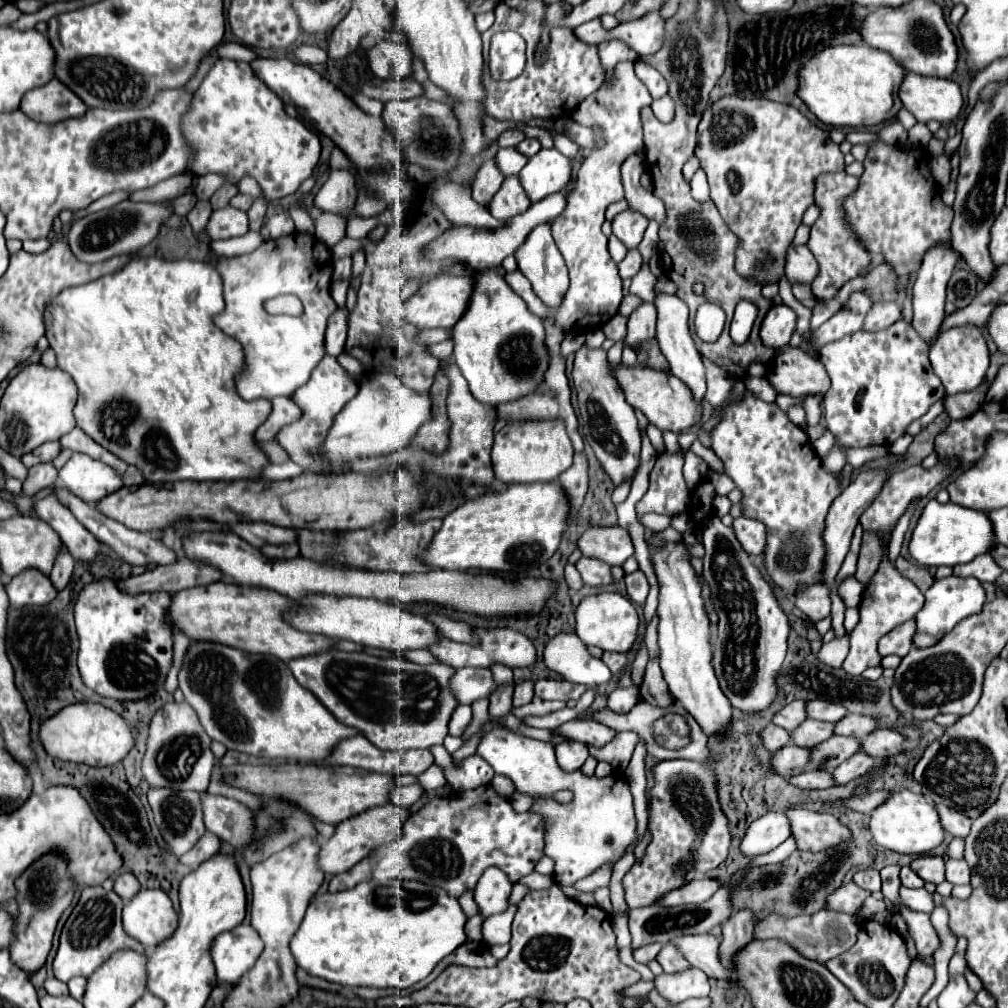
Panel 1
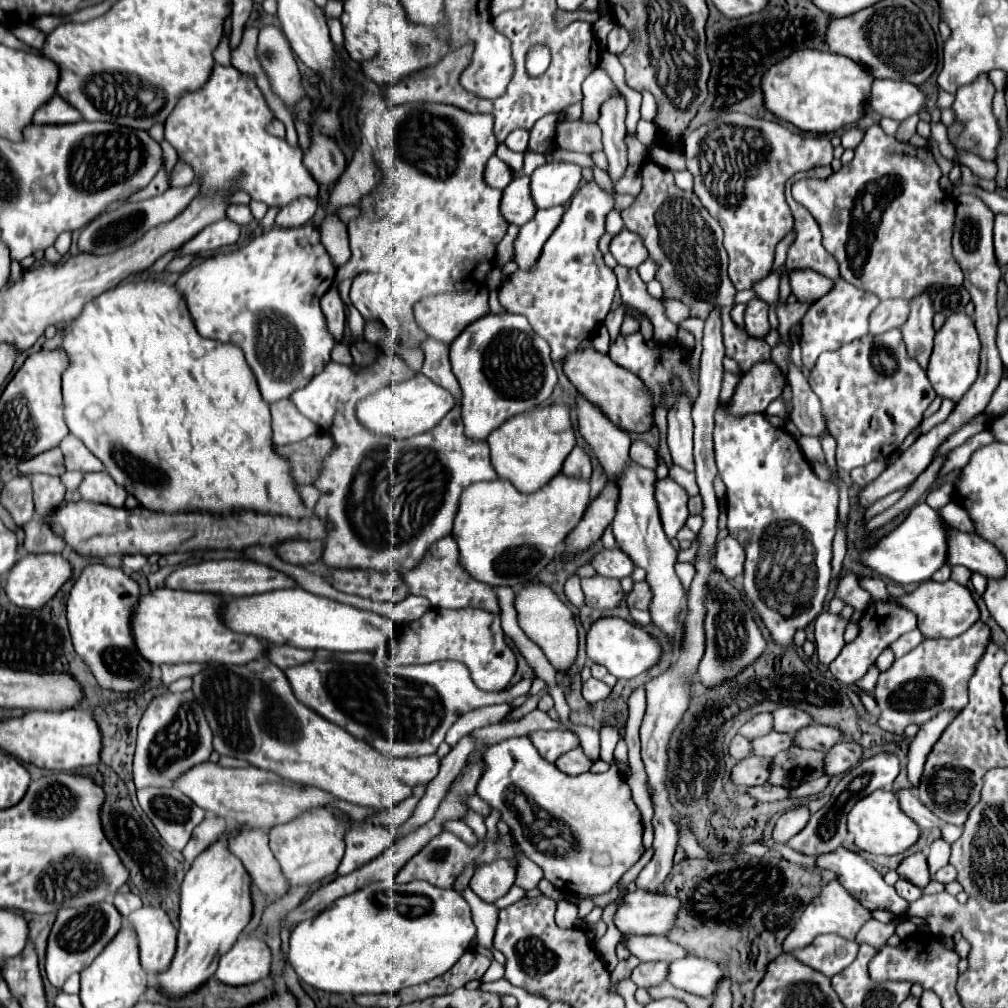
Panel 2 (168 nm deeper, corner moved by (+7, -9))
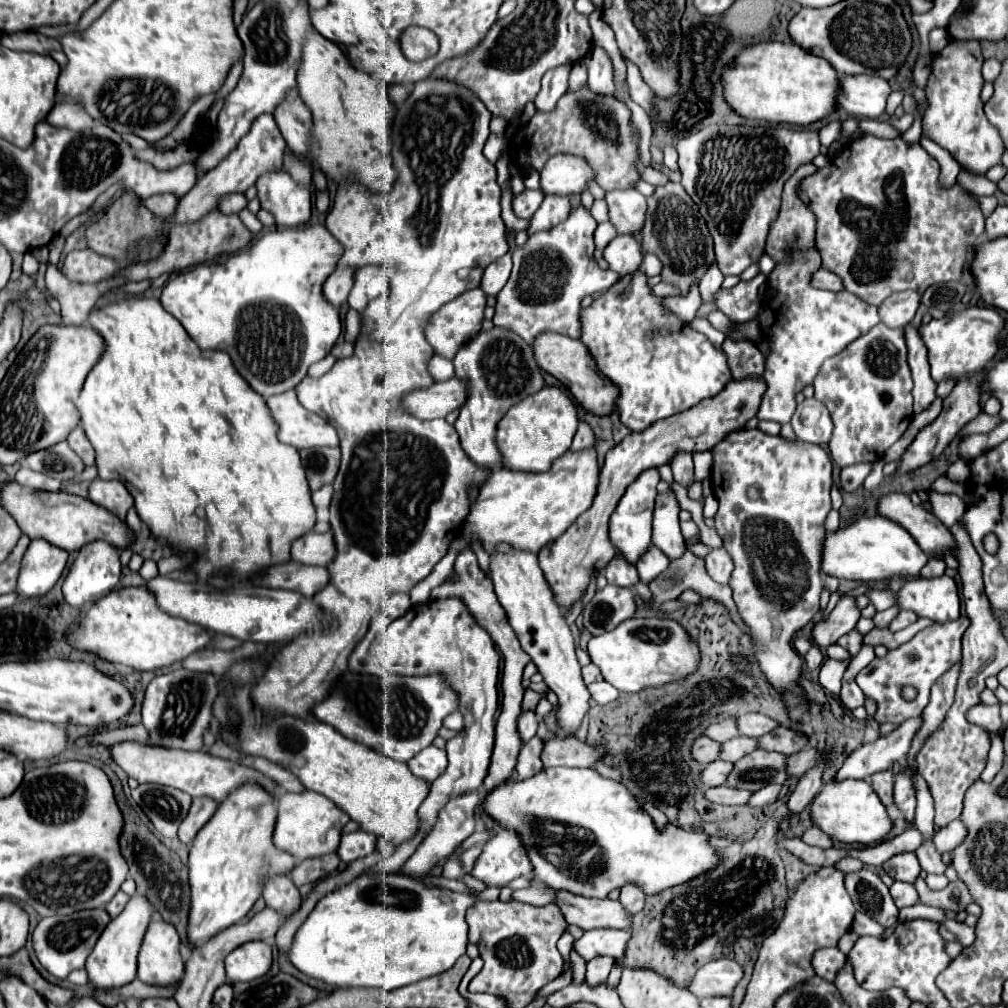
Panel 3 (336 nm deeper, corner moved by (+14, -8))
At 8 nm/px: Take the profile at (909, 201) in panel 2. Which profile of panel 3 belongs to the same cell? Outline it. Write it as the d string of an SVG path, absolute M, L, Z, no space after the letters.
M863 133L859 139L851 141L849 145L845 145L843 150L837 155L830 165L819 168L813 175L805 177L799 187L797 187L797 195L799 199L815 213L817 217L817 249L821 253L821 261L823 267L833 271L835 275L841 277L843 287L851 293L855 293L857 297L861 297L863 301L867 301L869 305L881 305L885 301L885 297L889 297L893 291L905 291L905 289L913 289L923 293L929 285L933 283L943 283L943 281L957 281L961 279L961 269L967 261L967 245L971 243L979 243L985 235L983 235L983 213L977 207L977 201L967 197L963 193L963 189L959 185L951 187L951 189L941 189L937 185L937 177L939 177L939 163L919 145L919 143L905 143L901 137L897 139L879 139L875 135Z

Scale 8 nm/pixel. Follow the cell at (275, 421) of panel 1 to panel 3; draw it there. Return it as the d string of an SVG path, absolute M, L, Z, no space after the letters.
M293 389L269 397L267 407L271 411L273 421L277 423L279 441L297 449L313 445L339 445L337 431L333 429L333 425L329 425L317 413L309 413L307 409L303 409Z

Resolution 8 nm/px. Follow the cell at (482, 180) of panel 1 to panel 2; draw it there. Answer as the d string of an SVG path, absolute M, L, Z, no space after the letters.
M492 156L486 164L486 174L484 174L484 180L494 186L494 188L506 188L508 182L514 178L512 170L498 158L498 156Z

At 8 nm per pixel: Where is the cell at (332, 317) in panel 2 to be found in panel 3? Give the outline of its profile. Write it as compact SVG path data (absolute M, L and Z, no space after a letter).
M341 269L331 273L323 285L323 297L333 305L341 307L347 301L347 295L353 287L353 269Z

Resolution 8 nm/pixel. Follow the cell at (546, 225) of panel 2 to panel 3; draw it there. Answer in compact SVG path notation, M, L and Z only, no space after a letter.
M545 195L541 207L535 211L535 215L529 219L529 227L527 227L527 235L533 235L537 231L549 229L559 225L561 221L565 221L565 217L569 215L571 205L567 197L551 197Z

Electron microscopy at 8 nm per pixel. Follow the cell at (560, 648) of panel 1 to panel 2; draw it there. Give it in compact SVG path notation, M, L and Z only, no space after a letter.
M590 678L588 684L582 684L582 696L586 698L588 704L596 704L596 702L606 700L610 696L610 692L612 692L612 688L596 678Z

